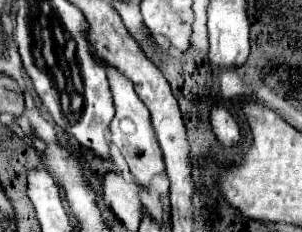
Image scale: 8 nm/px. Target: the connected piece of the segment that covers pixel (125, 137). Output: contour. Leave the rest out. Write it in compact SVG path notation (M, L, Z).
M103 61L107 79L109 79L109 89L113 95L113 105L115 105L115 117L109 123L109 133L111 133L111 141L119 147L121 155L125 157L131 173L135 175L135 179L147 187L147 183L151 181L153 175L157 173L165 173L165 165L163 165L163 157L161 157L161 147L157 143L157 137L153 133L153 127L149 123L149 111L145 107L145 103L141 103L139 95L133 91L133 83L129 83L129 79L125 79L125 75L117 73L117 69L113 69L107 61Z

